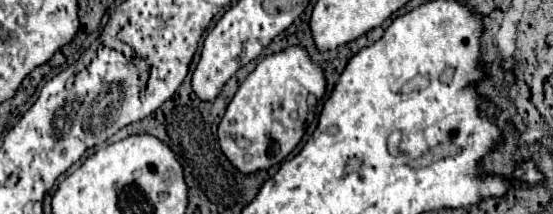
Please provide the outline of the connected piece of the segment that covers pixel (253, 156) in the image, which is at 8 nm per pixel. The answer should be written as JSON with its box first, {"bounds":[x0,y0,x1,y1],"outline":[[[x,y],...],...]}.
{"bounds":[218,45,326,173],"outline":[[[290,45],[264,57],[238,87],[218,125],[224,155],[242,173],[254,173],[282,163],[304,137],[324,95],[326,75],[302,45]]]}

